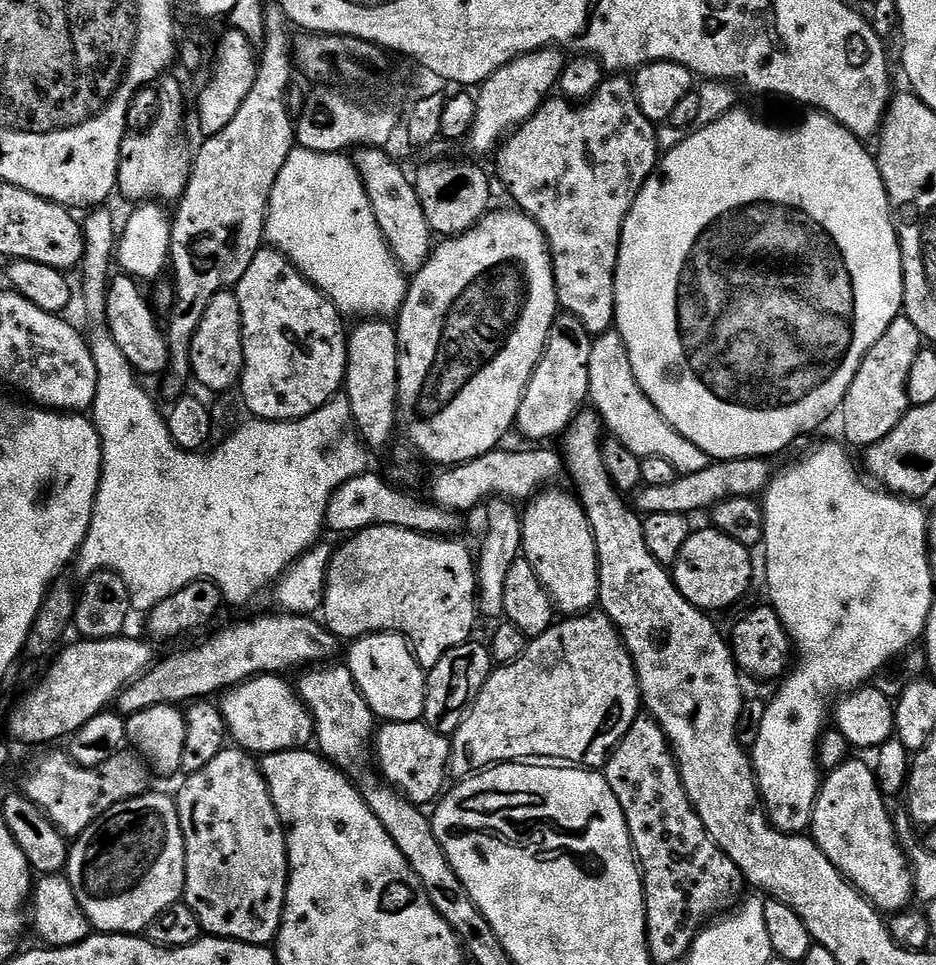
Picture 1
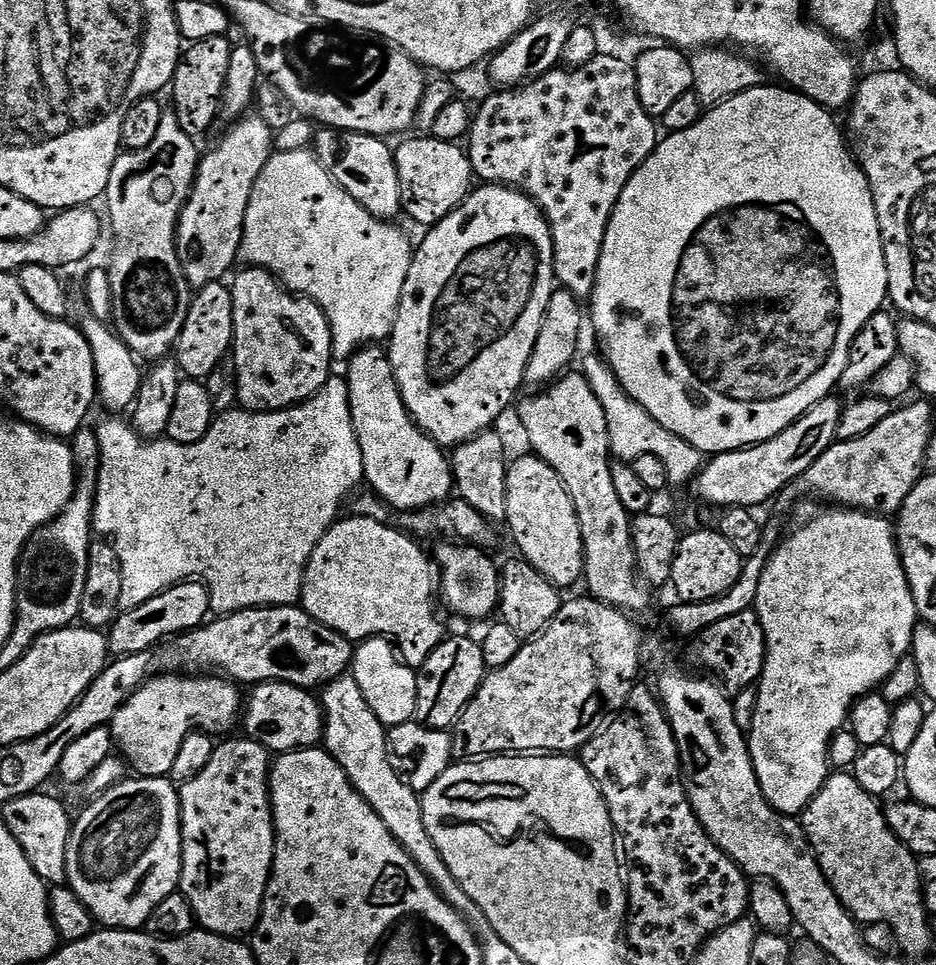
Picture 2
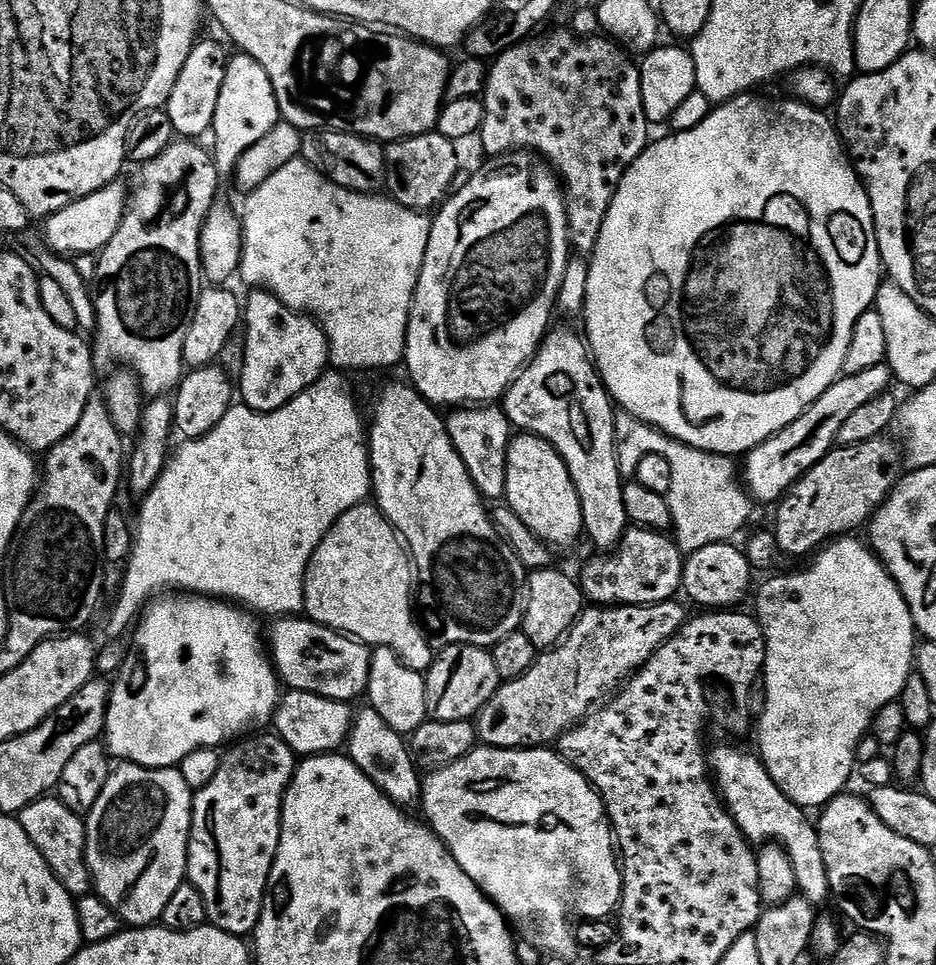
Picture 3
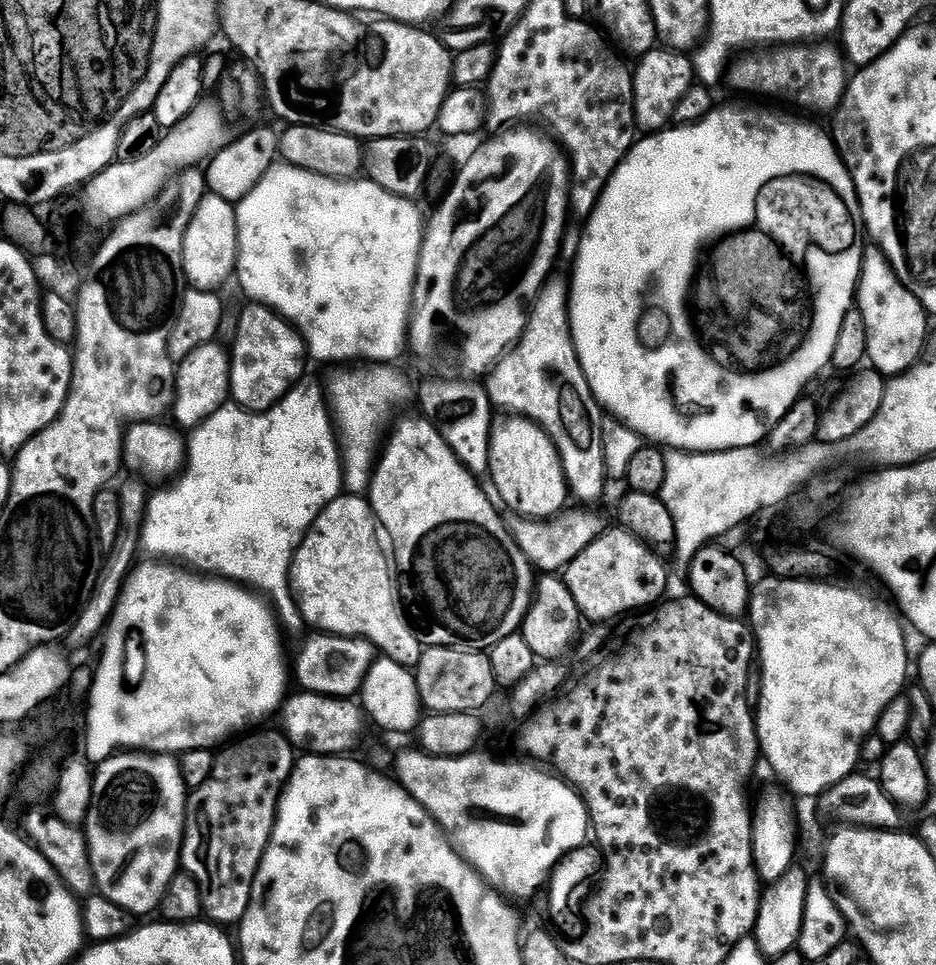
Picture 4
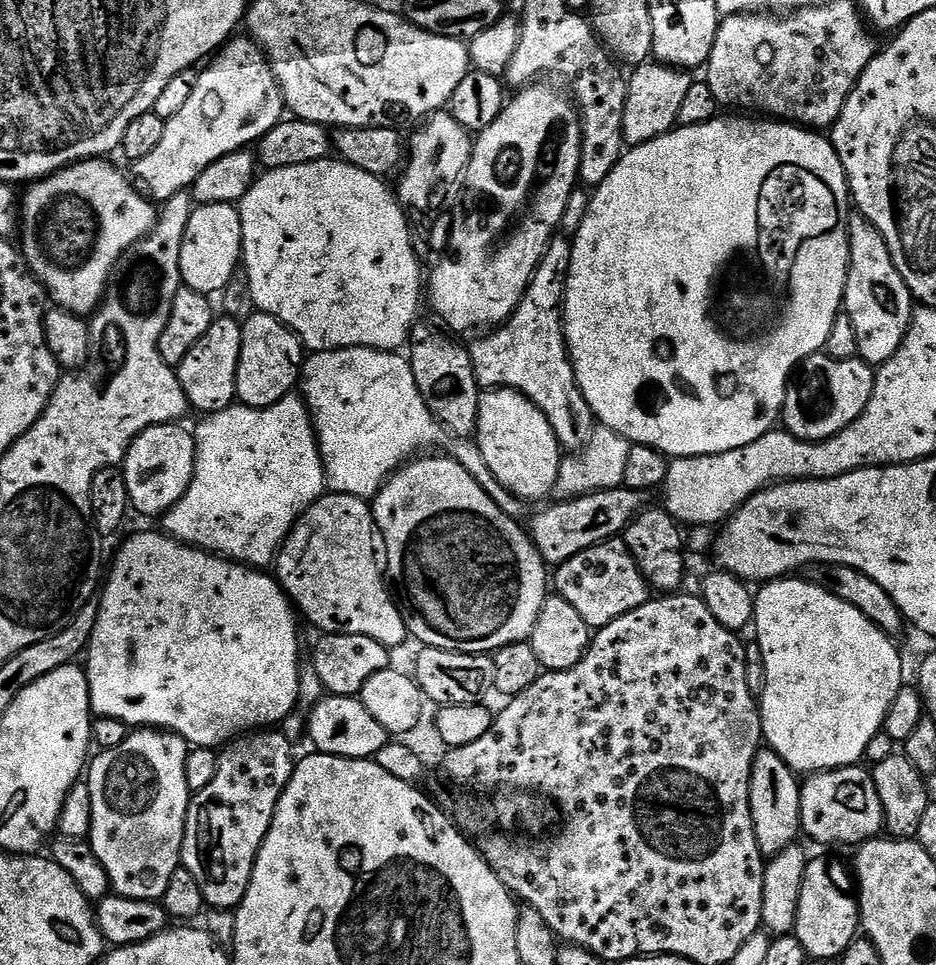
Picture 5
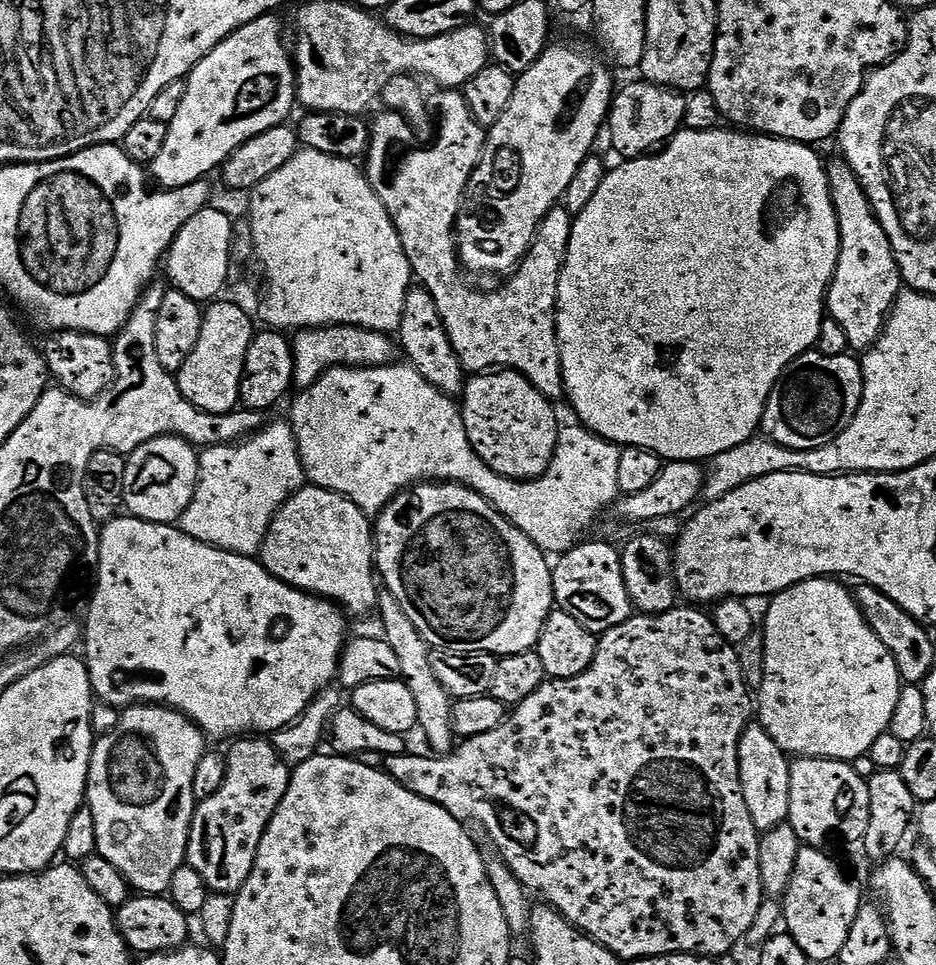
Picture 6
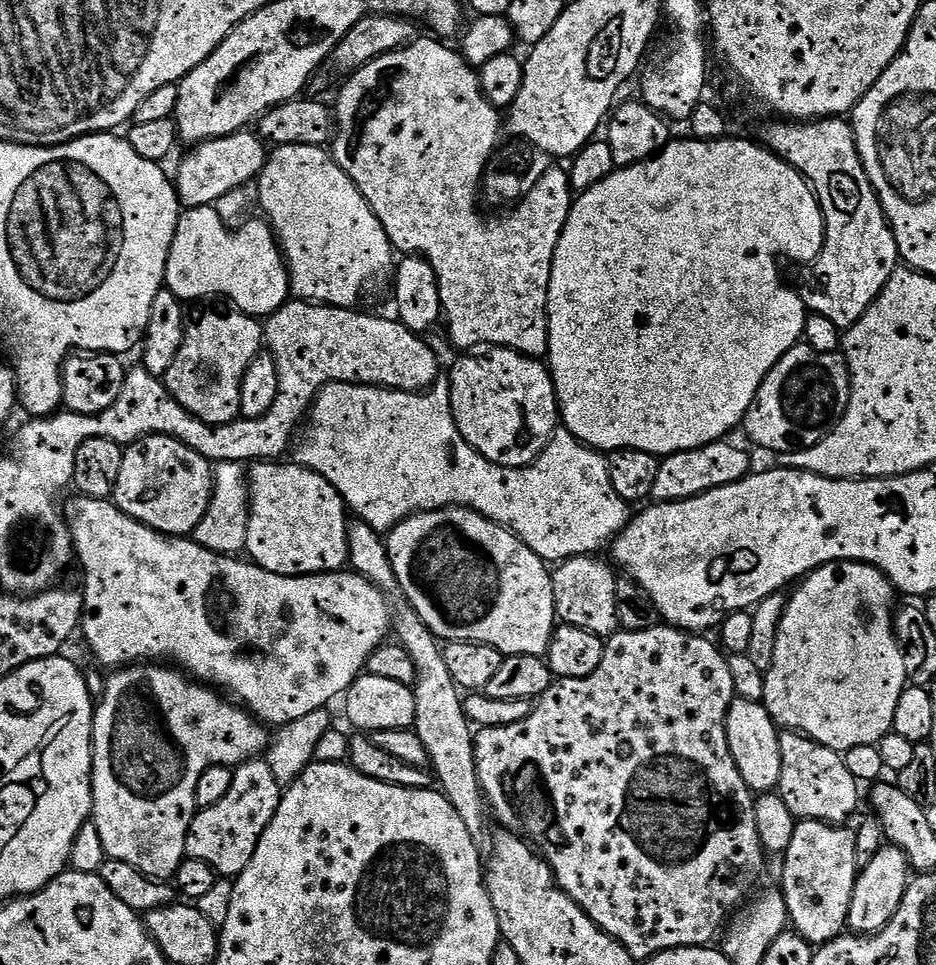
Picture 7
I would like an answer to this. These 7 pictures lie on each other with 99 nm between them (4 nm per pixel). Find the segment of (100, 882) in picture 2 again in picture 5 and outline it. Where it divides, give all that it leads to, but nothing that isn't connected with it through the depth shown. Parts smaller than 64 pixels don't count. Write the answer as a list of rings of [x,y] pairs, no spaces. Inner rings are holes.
[[[163,730],[129,732],[132,733],[121,744],[106,749],[97,760],[95,757],[87,769],[86,783],[92,799],[90,843],[98,862],[102,862],[106,870],[111,891],[115,895],[126,900],[159,901],[166,894],[166,885],[174,870],[182,864],[180,851],[184,845],[190,799],[186,786],[186,758],[190,745],[181,736]]]

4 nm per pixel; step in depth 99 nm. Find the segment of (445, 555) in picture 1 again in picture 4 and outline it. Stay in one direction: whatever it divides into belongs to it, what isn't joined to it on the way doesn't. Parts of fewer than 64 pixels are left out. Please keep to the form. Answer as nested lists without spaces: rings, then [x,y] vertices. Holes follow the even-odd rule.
[[[341,494],[322,510],[319,518],[312,523],[312,529],[304,535],[304,541],[296,547],[296,553],[292,555],[290,587],[309,629],[329,636],[369,640],[387,659],[405,666],[415,666],[420,662],[422,645],[403,603],[398,599],[394,568],[386,548],[384,553],[380,545],[379,535],[381,533],[371,503],[360,494]]]

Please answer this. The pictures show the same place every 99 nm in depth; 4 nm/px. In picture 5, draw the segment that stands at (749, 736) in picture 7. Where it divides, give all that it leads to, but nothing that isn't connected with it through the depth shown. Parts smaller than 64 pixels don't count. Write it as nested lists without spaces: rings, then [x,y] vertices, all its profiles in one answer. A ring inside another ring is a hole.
[[[761,750],[754,758],[750,774],[750,806],[752,821],[758,838],[761,854],[766,858],[777,856],[801,835],[800,826],[800,785],[797,773],[777,752]]]

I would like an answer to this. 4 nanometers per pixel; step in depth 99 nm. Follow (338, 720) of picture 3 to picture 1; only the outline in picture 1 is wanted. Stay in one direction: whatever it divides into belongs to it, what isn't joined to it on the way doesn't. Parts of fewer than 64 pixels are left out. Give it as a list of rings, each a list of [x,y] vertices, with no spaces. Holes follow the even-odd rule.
[[[261,674],[223,693],[218,707],[224,716],[224,727],[233,745],[249,754],[291,752],[311,745],[314,740],[312,716],[300,701],[297,689],[290,688],[280,674]]]

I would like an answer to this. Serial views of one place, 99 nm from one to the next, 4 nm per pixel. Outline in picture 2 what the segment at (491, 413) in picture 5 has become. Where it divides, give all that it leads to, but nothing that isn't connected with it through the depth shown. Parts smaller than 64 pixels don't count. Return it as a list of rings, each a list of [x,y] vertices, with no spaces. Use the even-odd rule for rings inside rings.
[[[535,454],[520,456],[508,464],[508,485],[506,486],[506,527],[512,531],[516,544],[520,547],[519,555],[541,572],[550,583],[561,590],[572,588],[581,583],[584,574],[584,539],[580,529],[580,519],[569,492],[562,478],[552,467]]]

